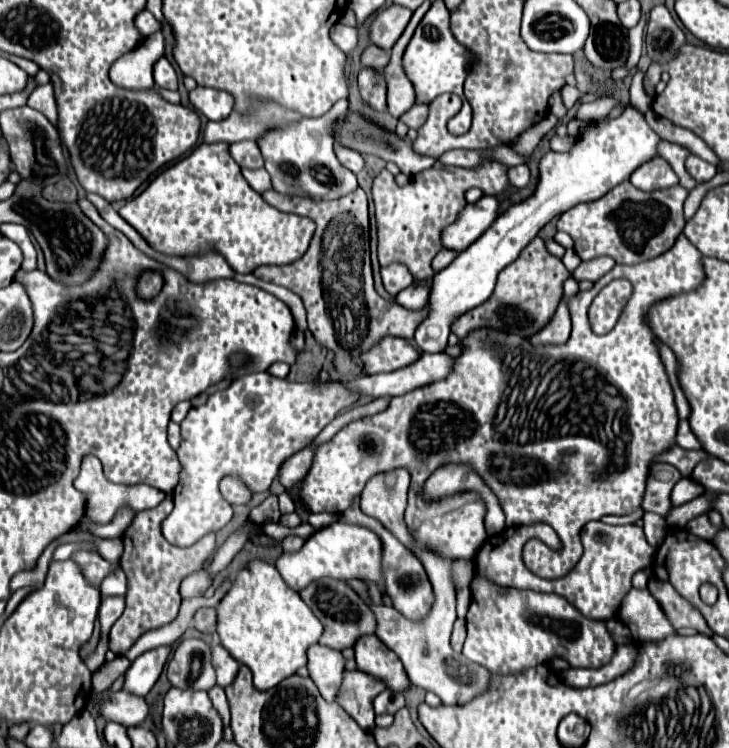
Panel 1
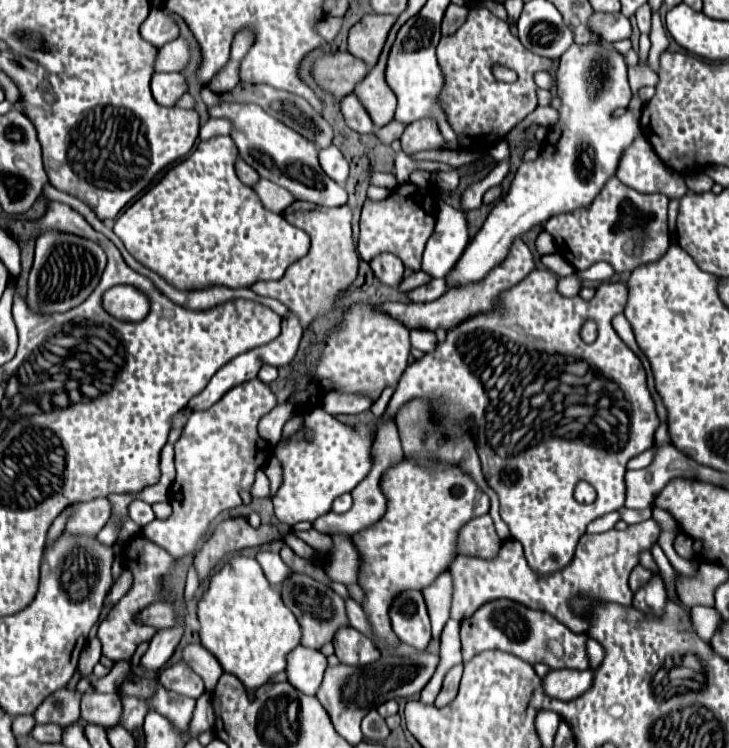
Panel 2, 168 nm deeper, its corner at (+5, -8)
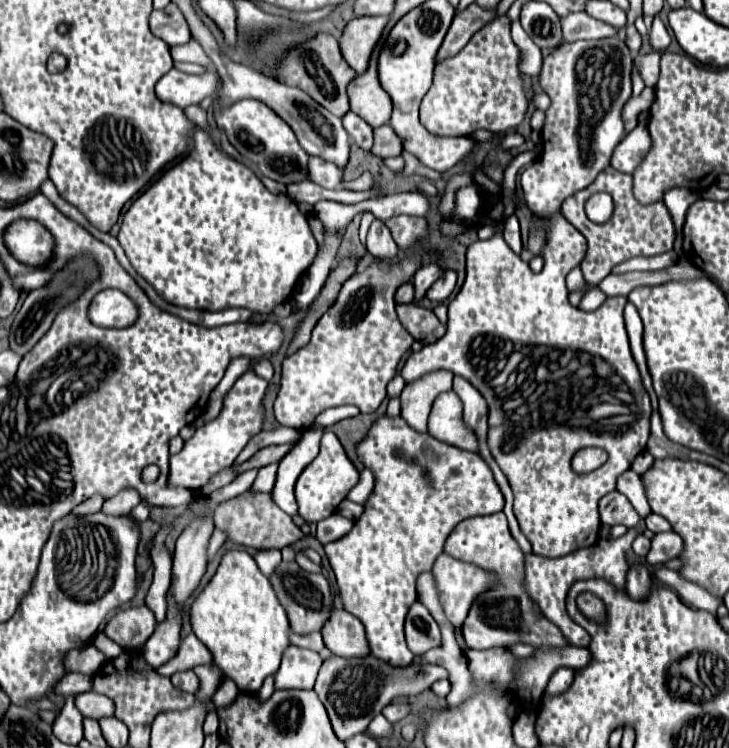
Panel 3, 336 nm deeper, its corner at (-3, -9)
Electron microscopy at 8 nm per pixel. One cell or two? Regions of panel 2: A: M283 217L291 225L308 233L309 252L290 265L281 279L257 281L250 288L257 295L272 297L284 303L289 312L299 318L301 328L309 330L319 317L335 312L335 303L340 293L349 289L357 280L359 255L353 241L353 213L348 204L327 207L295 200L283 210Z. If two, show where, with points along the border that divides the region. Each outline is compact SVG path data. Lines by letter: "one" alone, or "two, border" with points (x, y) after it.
A: one

